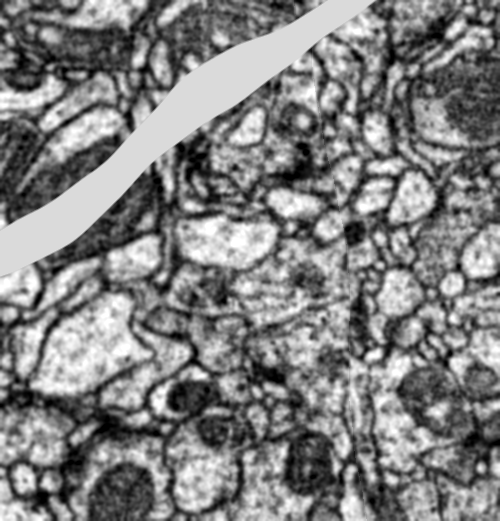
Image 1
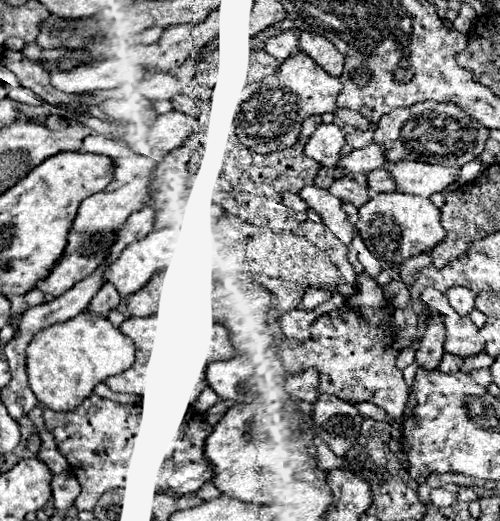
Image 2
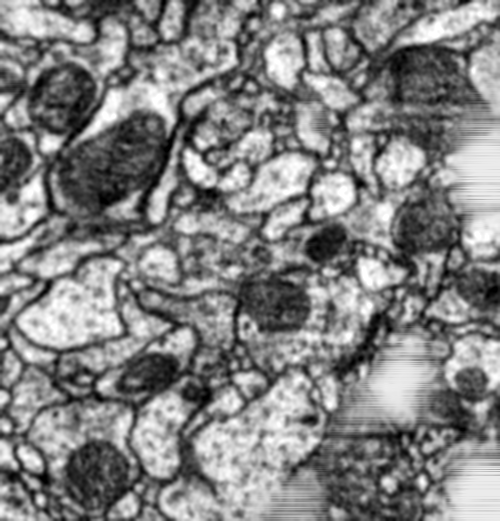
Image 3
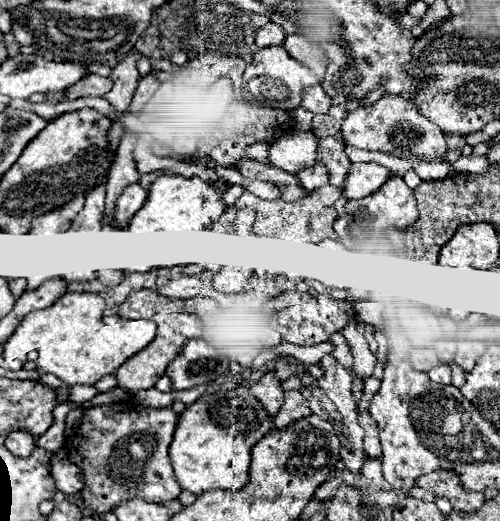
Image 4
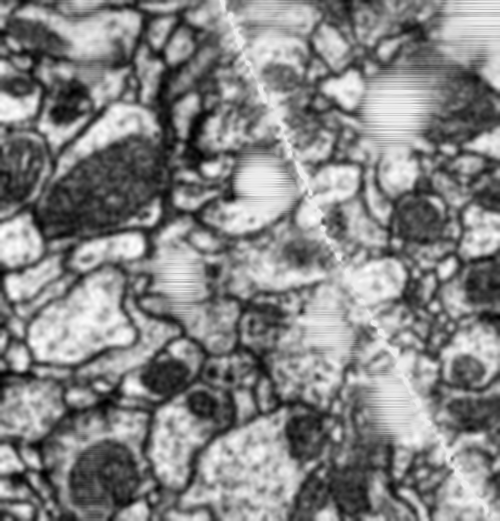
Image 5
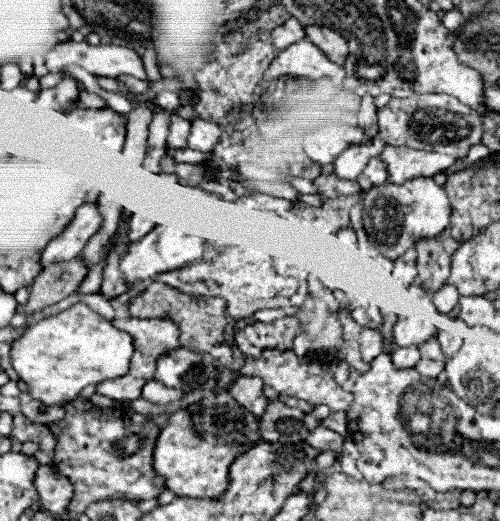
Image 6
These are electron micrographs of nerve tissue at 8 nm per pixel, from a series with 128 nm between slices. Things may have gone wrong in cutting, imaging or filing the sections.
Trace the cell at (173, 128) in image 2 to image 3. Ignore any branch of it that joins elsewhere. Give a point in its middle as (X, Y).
(257, 146)

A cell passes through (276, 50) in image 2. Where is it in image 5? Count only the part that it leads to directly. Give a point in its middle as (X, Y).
(302, 18)

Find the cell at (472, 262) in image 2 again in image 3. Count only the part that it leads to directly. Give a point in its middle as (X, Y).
(483, 235)

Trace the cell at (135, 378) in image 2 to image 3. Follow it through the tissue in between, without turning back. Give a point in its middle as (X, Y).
(142, 328)

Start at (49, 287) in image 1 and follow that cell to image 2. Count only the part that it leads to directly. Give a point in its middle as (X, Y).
(105, 213)

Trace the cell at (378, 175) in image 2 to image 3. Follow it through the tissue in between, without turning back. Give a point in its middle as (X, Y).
(307, 123)

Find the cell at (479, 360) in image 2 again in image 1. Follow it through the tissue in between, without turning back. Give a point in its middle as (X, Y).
(432, 312)

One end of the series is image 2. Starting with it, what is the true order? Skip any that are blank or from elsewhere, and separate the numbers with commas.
2, 6, 4, 1, 5, 3

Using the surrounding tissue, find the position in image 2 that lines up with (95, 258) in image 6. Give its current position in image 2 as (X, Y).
(100, 252)

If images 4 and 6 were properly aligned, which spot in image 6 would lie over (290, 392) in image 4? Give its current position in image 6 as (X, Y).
(266, 398)

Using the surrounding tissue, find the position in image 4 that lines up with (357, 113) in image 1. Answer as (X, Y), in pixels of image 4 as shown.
(332, 101)

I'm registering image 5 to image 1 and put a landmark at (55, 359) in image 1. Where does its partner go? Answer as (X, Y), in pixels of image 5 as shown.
(48, 338)

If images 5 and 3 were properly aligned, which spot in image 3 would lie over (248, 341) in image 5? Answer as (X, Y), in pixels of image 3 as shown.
(243, 332)

